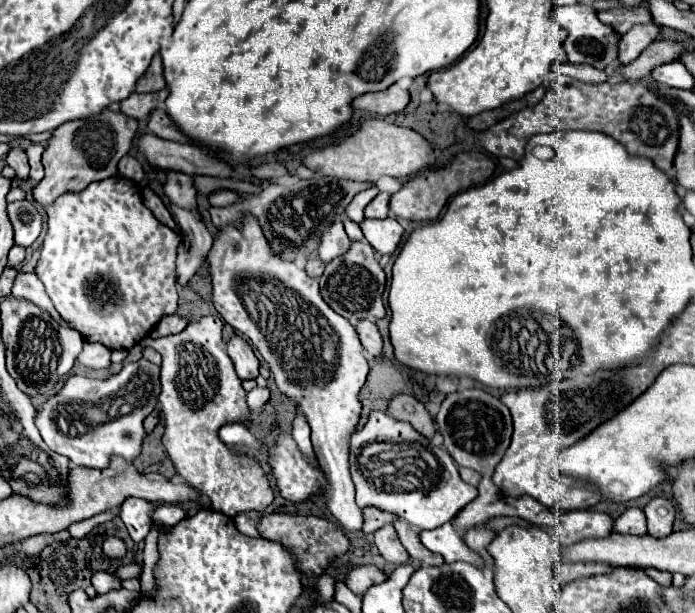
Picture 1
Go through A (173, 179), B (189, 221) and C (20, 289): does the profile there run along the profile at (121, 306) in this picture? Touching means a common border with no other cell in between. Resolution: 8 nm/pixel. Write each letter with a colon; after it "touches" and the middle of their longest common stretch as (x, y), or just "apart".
A: apart
B: touches (176, 267)
C: touches (52, 301)

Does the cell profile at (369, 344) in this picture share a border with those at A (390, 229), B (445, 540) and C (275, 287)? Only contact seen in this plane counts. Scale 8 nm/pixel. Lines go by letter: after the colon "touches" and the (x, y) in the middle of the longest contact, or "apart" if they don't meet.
A: apart
B: apart
C: touches (359, 341)

